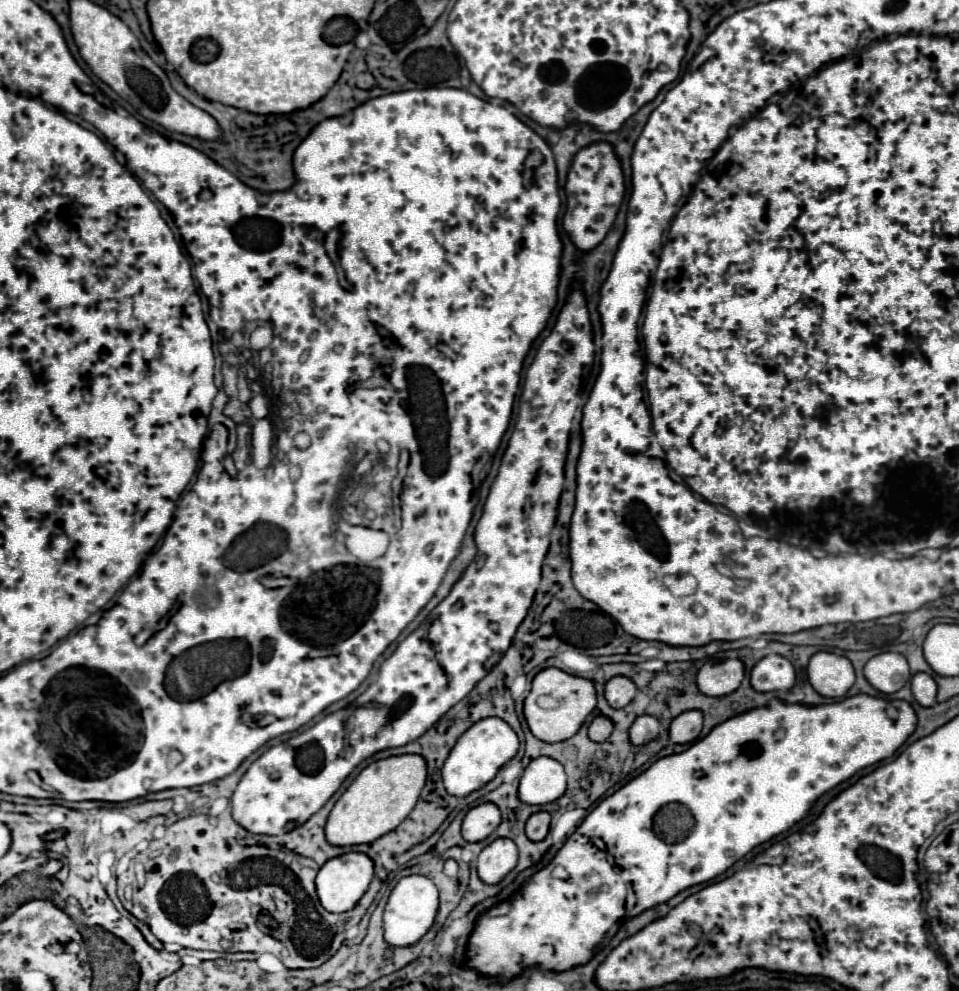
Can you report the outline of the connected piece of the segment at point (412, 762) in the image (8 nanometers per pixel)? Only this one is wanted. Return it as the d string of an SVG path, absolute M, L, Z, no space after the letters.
M417 754L389 756L371 762L359 772L359 776L333 806L325 826L327 840L337 846L353 846L373 842L379 836L391 832L393 828L397 828L397 824L401 824L401 820L405 820L405 816L409 816L409 812L417 804L425 780L427 762Z

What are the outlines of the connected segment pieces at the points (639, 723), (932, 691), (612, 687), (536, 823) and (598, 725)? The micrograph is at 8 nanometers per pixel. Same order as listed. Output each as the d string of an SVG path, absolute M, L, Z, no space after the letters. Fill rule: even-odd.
M637 716L633 726L629 728L629 740L631 744L647 744L655 740L659 734L659 720L655 716Z
M919 672L911 678L911 688L913 688L913 696L921 706L935 706L937 700L937 684L933 680L931 674Z
M613 676L613 680L605 684L605 698L611 708L627 706L635 698L635 692L637 686L627 676Z
M535 812L529 820L527 820L527 826L525 826L525 832L527 832L527 838L533 840L533 842L539 842L547 836L547 830L549 830L549 812Z
M597 716L589 726L589 738L593 742L607 740L611 736L611 732L613 732L613 722L607 716Z

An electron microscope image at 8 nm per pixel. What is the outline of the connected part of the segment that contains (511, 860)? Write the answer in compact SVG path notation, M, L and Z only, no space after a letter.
M497 838L485 846L477 860L479 878L485 884L497 884L517 864L517 846L509 838Z

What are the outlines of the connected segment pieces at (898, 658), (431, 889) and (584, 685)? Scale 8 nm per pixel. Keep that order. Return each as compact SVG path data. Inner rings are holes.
M883 652L865 664L865 678L879 692L891 694L905 686L905 682L911 678L911 672L903 654Z
M419 874L401 878L397 886L391 890L389 900L385 904L385 912L383 912L383 928L385 928L387 944L389 946L415 944L431 928L437 914L437 906L439 906L437 886L429 878L419 876Z
M545 668L533 678L531 692L525 698L525 718L527 718L531 732L539 740L559 742L559 740L571 738L581 728L585 718L595 710L595 704L597 704L597 696L595 696L595 688L593 688L591 680L567 674L559 668ZM543 696L553 698L553 702L555 702L553 708L543 708L543 704L539 702Z

